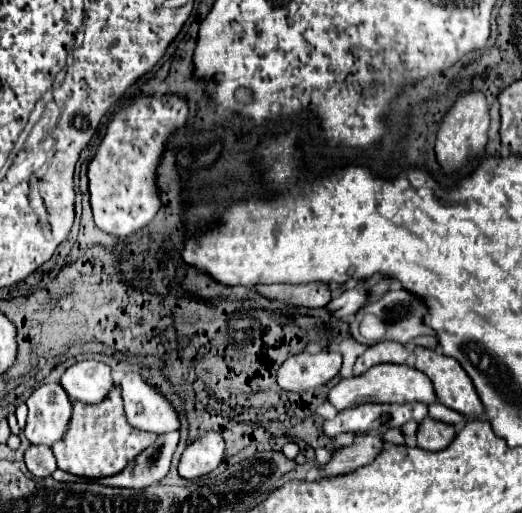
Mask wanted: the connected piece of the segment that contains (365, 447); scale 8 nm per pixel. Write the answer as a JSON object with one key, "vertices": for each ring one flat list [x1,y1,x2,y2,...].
{"vertices":[[380,433,358,435,350,447,340,447,338,451,334,451,332,459,324,465,322,477,342,475,358,467,364,467,372,463,382,449,384,449,384,439]]}

